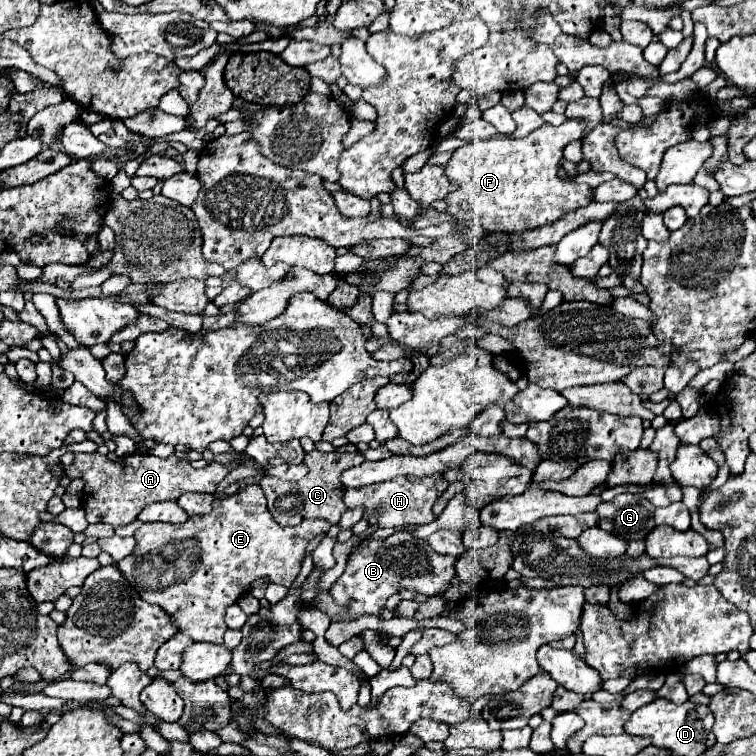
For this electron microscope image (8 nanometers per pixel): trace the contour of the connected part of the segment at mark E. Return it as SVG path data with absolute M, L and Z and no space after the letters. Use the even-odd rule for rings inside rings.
M246 484L238 494L214 498L212 506L210 514L192 516L180 526L168 522L142 524L134 534L136 550L118 562L120 572L138 594L148 604L162 606L166 614L178 620L178 632L194 642L222 642L224 612L250 590L252 582L264 578L290 588L300 574L310 540L332 528L322 518L282 528L268 512L264 492L256 484ZM168 560L178 560L178 568L170 568Z

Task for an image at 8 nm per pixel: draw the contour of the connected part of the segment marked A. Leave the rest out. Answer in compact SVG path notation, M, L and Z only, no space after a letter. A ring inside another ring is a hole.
M94 452L94 454L76 454L76 460L72 466L66 468L66 474L70 478L76 476L84 478L82 508L86 510L88 522L106 522L112 528L118 528L134 522L138 514L152 502L178 500L178 496L184 492L214 494L218 482L226 476L226 466L212 462L200 470L194 470L190 462L178 464L178 456L158 458L152 454L130 454L126 456L126 460L118 458L116 462L110 462L98 452Z

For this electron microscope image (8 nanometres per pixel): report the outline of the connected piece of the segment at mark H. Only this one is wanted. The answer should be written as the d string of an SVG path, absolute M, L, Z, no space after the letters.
M432 474L432 476L422 476L422 478L406 478L398 476L394 480L386 480L380 484L364 486L364 488L346 488L344 490L344 504L346 508L358 508L364 506L364 520L368 520L370 526L378 528L398 528L404 524L428 524L432 522L434 516L434 504L436 500L446 492L448 480L444 480L442 474Z

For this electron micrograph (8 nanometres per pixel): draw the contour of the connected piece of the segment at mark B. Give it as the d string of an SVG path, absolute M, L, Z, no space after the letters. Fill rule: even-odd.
M394 532L382 542L368 542L348 558L346 572L330 588L332 598L350 608L350 618L354 620L360 614L380 614L388 596L396 594L402 588L414 592L436 596L446 592L452 586L456 558L436 554L426 540L414 538L408 532ZM392 550L392 554L390 554Z

